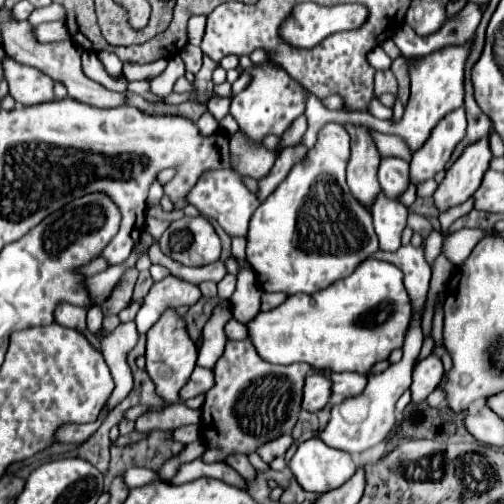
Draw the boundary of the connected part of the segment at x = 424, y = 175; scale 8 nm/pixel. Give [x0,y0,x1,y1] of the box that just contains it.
[411,109,467,187]

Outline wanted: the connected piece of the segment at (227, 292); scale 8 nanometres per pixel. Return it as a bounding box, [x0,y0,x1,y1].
[217,275,235,299]

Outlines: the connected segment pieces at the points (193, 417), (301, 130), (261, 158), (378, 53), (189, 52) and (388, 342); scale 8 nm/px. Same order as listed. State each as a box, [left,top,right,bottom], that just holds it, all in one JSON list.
[[135,403,199,433],[283,115,305,147],[231,131,277,179],[367,47,391,69],[179,44,204,74],[249,261,411,373]]

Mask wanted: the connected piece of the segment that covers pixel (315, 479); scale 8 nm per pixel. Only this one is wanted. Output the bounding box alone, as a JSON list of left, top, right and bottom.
[289,437,357,493]

